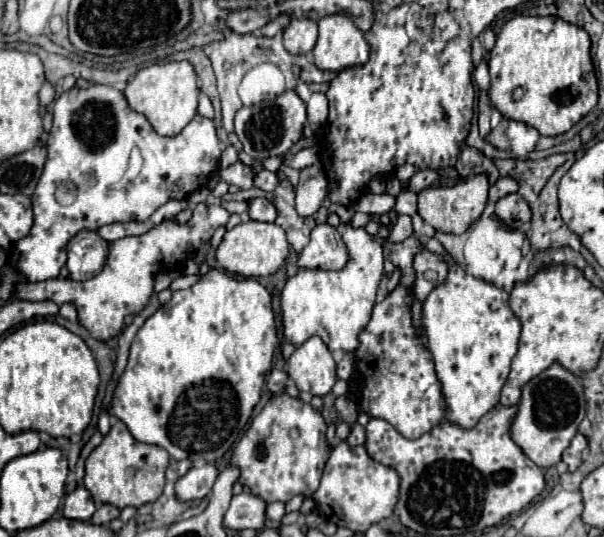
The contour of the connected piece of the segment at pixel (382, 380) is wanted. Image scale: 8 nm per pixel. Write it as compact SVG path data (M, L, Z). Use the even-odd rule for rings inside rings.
M425 248L419 254L415 254L413 266L415 266L415 282L411 290L407 292L403 284L397 284L397 288L391 290L385 300L375 304L369 324L359 334L359 346L357 350L351 352L357 366L357 374L349 380L349 388L355 394L361 412L391 422L395 430L399 430L405 438L411 440L427 434L431 428L435 428L439 422L445 420L447 404L443 402L439 378L435 378L435 364L431 362L431 354L427 354L427 350L419 346L419 338L415 338L415 324L411 322L411 302L415 298L423 302L423 298L427 298L427 294L431 294L435 286L447 280L449 260L445 254L437 254ZM429 270L437 274L433 280L425 278L425 272ZM371 332L379 332L379 340ZM369 352L373 352L373 362L371 364L367 362L367 374L365 374L363 358L369 356Z

